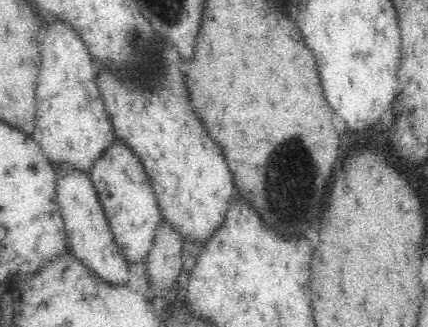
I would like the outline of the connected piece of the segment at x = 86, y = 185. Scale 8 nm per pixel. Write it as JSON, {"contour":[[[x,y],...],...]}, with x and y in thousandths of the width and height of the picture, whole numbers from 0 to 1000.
{"contour":[[[168,514],[133,526],[133,606],[157,713],[159,752],[171,771],[171,786],[250,872],[294,875],[301,865],[304,813],[269,746],[264,713],[227,606],[210,535]]]}

